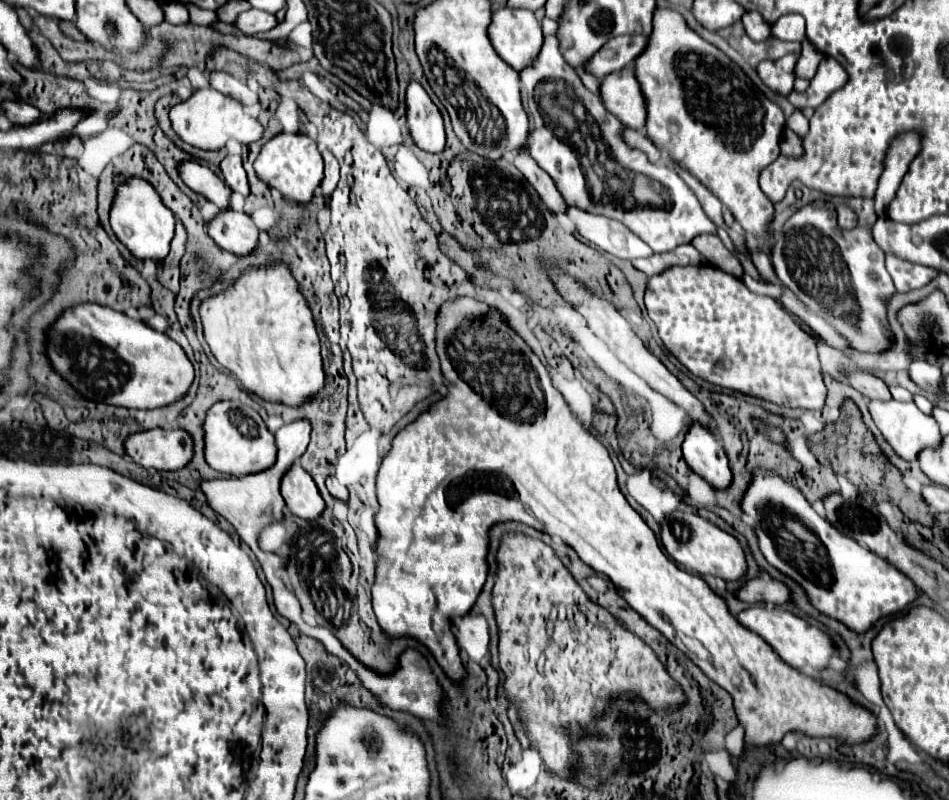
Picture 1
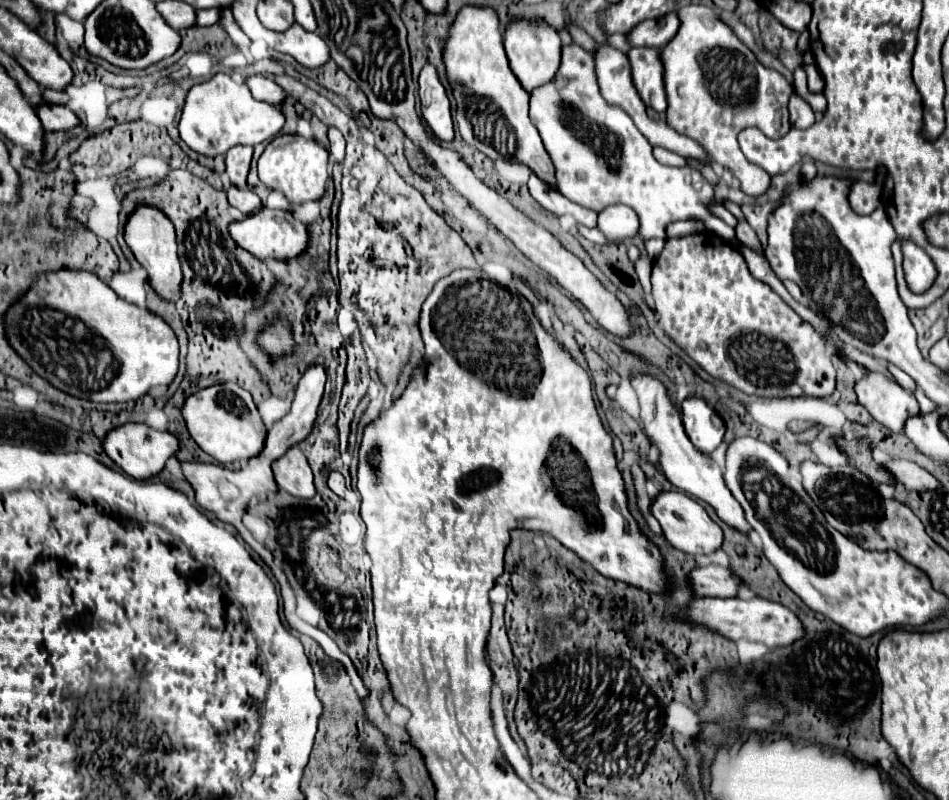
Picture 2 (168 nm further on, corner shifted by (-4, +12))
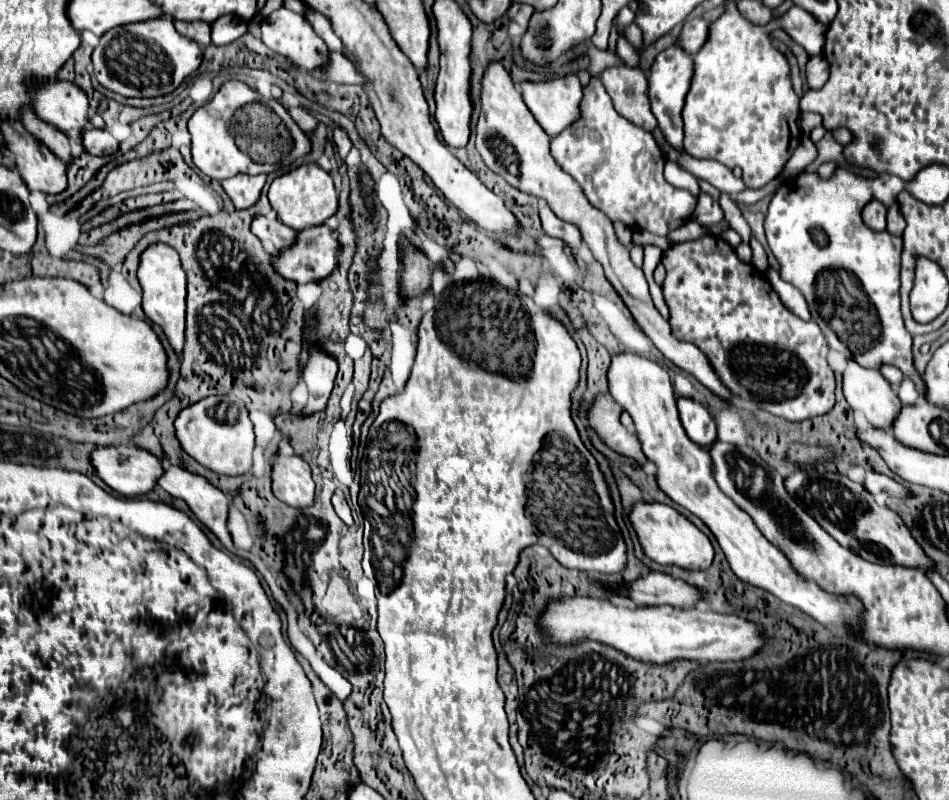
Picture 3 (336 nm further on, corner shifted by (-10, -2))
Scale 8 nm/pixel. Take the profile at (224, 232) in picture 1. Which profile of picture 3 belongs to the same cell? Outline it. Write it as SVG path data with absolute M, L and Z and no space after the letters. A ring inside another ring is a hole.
M328 226L308 228L298 234L298 244L294 244L294 248L286 248L286 252L274 260L274 268L298 284L324 280L338 264L338 250L340 242Z

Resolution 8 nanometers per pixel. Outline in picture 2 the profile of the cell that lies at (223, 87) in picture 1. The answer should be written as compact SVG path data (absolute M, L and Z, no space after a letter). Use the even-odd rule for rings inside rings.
M248 76L248 78L244 78L244 84L252 90L252 94L258 100L264 100L268 104L278 104L278 102L282 102L286 98L286 92L276 82L272 82L270 78Z

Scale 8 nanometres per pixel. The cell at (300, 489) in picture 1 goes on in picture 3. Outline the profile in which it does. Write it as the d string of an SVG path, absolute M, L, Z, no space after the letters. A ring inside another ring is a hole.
M276 454L272 462L272 492L292 508L308 508L314 502L314 480L304 458Z

